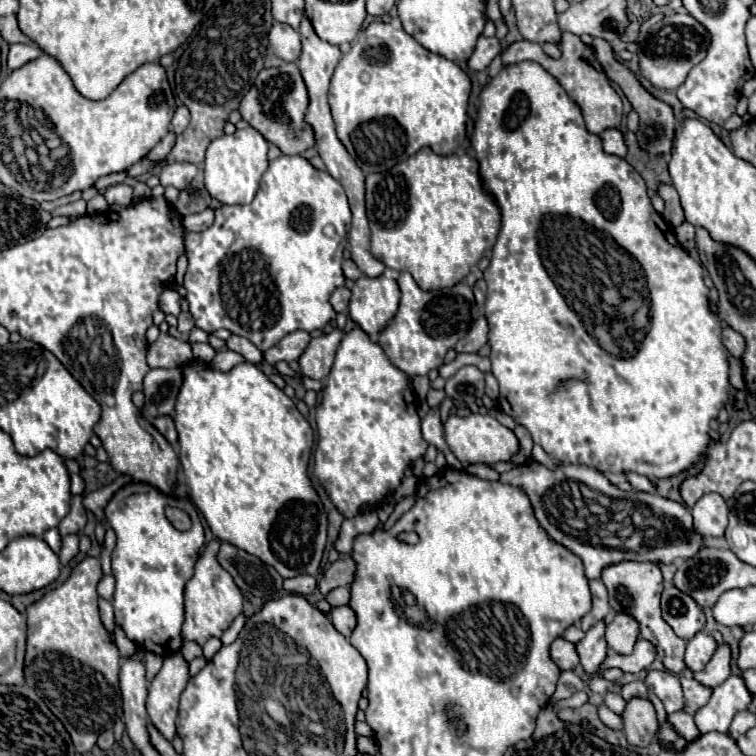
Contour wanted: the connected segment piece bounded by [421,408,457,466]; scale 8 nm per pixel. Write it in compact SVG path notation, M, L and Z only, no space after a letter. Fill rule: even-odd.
M431 408L429 414L421 420L421 432L423 432L423 438L427 440L427 444L433 444L437 450L441 450L445 454L449 466L457 464L453 452L447 448L447 442L443 438L443 424L441 424L441 416L439 416L439 408Z

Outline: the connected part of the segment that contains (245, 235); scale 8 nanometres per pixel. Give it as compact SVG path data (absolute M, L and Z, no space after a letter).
M279 156L279 158L271 160L267 172L263 174L261 186L255 194L255 200L251 204L247 204L247 206L219 206L215 210L215 222L205 232L185 234L185 254L187 254L187 260L189 260L189 266L187 266L183 284L185 284L185 288L189 288L187 298L189 298L189 310L195 318L195 326L209 332L209 334L219 330L219 328L227 328L233 334L251 340L261 352L265 352L267 348L277 344L283 336L287 336L295 330L313 332L313 330L325 328L331 322L331 318L335 318L335 310L329 304L329 296L337 286L345 284L341 262L343 262L343 250L345 250L345 244L347 244L350 228L351 210L349 204L347 204L345 190L329 172L321 172L321 170L313 168L311 162L303 156Z

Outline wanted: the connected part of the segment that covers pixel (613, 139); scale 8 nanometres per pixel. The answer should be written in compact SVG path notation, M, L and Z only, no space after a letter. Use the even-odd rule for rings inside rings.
M607 128L599 136L603 140L603 148L605 148L607 154L615 154L615 156L625 156L627 154L623 132L619 128Z

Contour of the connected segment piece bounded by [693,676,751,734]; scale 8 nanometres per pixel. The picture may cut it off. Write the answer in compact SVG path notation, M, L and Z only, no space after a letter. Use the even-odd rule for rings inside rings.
M729 676L721 686L713 688L709 702L695 712L695 724L701 734L717 730L727 732L733 716L747 710L751 704L751 692L741 676Z

